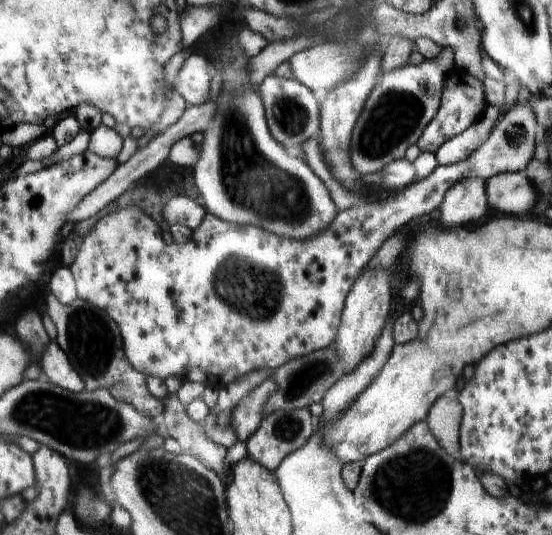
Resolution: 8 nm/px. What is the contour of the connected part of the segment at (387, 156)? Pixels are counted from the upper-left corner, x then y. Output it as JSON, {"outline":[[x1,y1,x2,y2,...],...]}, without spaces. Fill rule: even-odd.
{"outline":[[446,46,442,47,436,60,423,59,420,66,408,63,402,68,383,72,375,90,368,97,352,133,351,145,348,146,350,162,362,176,384,170,390,162,404,159,406,150,417,144,440,108,444,78,450,69,454,69,454,59,454,50]]}

